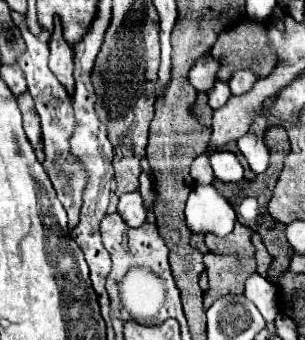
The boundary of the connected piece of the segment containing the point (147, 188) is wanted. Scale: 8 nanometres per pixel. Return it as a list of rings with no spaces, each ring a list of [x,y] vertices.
[[[142,172],[142,176],[140,176],[140,194],[142,194],[144,202],[146,202],[146,208],[152,208],[156,192],[154,192],[154,184],[152,184],[152,174],[150,172]]]

